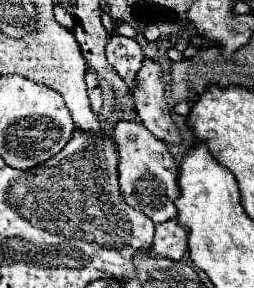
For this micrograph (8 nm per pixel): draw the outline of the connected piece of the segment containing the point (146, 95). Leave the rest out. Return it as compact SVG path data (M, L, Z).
M149 59L143 61L143 67L135 79L133 105L135 105L139 121L163 143L179 145L183 141L171 119L159 63L149 61Z

